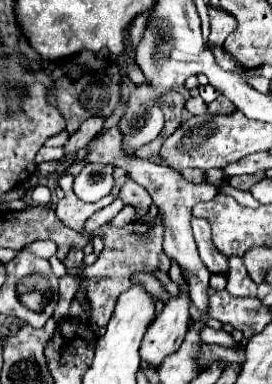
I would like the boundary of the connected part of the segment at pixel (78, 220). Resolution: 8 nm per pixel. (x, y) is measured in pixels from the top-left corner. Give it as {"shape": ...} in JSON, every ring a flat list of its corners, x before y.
{"shape":[[63,175,59,179,59,187,63,189,65,197,57,203,57,217,63,221,63,225,75,229,75,231,83,231,85,221,101,207,105,207,114,201,114,197,109,194,100,200,100,203,85,203,81,201,75,193,73,193,73,175]]}

